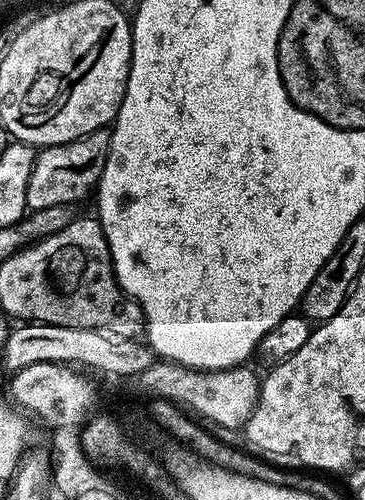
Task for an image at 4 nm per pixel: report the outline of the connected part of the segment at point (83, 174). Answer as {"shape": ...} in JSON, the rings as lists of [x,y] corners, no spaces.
{"shape":[[[97,128],[92,134],[81,136],[67,144],[43,147],[34,157],[32,174],[28,178],[26,206],[30,210],[48,210],[52,206],[75,206],[93,193],[102,177],[110,149],[110,132]]]}

